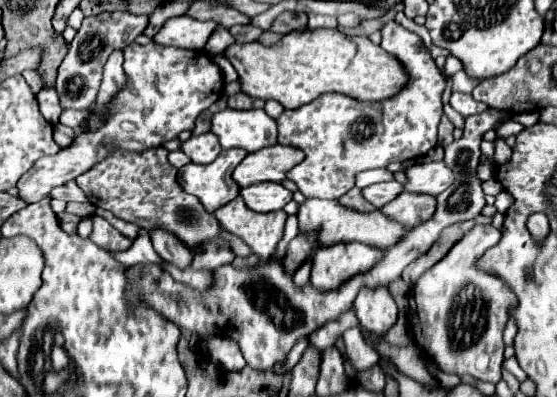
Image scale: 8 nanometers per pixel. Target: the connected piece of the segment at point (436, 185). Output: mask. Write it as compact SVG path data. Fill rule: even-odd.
M443 162L413 164L405 170L405 176L407 176L407 182L403 184L403 190L411 194L437 196L453 182L453 172Z

